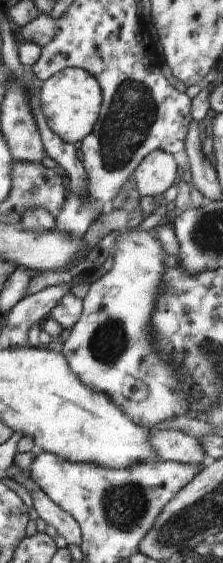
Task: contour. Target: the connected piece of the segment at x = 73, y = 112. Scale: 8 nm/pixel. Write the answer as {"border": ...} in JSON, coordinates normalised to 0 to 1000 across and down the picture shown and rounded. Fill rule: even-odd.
{"border":[[[291,121],[247,130],[184,147],[175,158],[175,183],[202,218],[220,229],[291,254],[336,256],[372,250],[435,215],[462,171],[435,140],[395,126],[363,121]]]}

